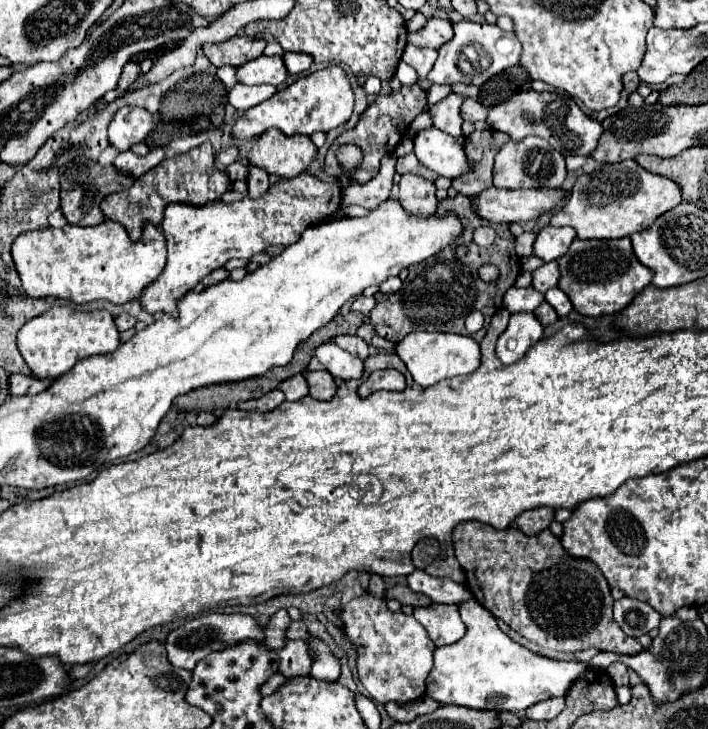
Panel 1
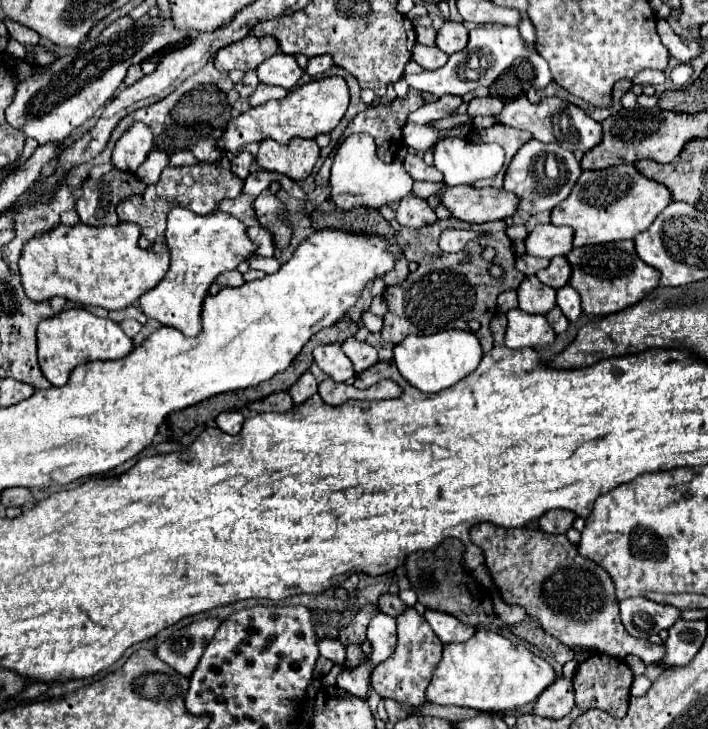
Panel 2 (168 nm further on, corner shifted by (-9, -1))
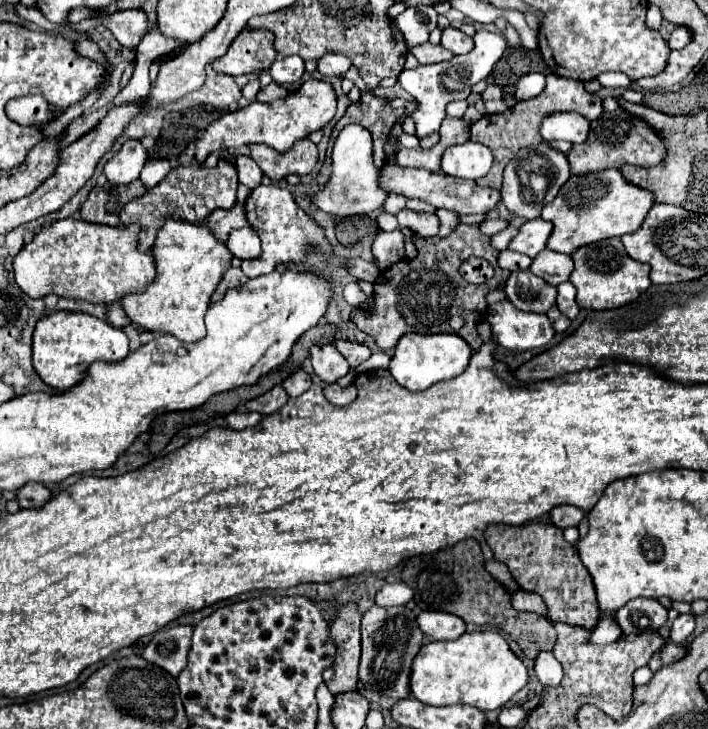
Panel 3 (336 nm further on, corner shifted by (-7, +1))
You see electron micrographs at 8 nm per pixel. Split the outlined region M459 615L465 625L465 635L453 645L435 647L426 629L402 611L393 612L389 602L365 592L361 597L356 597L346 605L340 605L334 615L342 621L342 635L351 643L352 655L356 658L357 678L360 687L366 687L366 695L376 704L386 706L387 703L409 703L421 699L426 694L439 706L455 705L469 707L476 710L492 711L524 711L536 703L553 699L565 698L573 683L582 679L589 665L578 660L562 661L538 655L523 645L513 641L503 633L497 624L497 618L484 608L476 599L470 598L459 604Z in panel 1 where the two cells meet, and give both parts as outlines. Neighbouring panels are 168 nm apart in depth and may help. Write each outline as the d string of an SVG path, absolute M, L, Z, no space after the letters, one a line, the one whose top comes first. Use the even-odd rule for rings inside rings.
M365 592L346 605L340 605L334 615L342 621L342 635L351 643L350 651L356 658L360 687L366 687L363 691L371 700L386 706L391 702L409 703L426 694L426 681L434 666L437 647L412 614L393 612L384 598Z
M470 598L459 604L459 615L465 625L465 635L453 645L438 647L434 651L434 666L426 681L426 696L438 702L439 706L455 705L476 710L492 711L524 711L536 703L553 699L565 698L573 683L582 679L589 665L578 660L562 661L538 655L523 645L513 641L503 633L497 624L497 618L484 608L476 599Z

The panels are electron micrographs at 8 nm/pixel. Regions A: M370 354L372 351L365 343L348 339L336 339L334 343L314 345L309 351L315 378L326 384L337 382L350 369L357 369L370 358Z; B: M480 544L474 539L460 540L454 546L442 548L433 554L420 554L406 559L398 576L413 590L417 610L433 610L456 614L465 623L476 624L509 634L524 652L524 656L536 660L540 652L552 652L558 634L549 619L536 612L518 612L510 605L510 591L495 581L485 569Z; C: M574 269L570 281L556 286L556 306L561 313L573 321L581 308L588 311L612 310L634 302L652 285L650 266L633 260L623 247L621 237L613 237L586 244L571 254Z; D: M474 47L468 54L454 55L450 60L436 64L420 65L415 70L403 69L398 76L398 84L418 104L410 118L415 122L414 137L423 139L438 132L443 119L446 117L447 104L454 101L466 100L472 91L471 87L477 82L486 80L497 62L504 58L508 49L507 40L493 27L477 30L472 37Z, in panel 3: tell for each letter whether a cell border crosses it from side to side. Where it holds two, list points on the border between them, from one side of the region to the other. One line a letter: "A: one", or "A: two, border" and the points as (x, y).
A: two, border (334, 343), (333, 345), (344, 357), (350, 368)
B: one
C: two, border (570, 280), (575, 288), (576, 303), (580, 308)
D: one

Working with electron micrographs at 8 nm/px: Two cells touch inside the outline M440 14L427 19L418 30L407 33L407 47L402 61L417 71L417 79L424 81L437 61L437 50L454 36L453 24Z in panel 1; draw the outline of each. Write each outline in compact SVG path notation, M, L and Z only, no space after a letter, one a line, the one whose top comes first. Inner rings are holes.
M440 14L427 19L426 24L423 24L418 30L407 33L407 44L412 44L417 47L429 48L438 50L441 45L445 45L454 36L453 24Z
M407 44L401 59L417 71L418 80L424 81L437 61L437 50Z

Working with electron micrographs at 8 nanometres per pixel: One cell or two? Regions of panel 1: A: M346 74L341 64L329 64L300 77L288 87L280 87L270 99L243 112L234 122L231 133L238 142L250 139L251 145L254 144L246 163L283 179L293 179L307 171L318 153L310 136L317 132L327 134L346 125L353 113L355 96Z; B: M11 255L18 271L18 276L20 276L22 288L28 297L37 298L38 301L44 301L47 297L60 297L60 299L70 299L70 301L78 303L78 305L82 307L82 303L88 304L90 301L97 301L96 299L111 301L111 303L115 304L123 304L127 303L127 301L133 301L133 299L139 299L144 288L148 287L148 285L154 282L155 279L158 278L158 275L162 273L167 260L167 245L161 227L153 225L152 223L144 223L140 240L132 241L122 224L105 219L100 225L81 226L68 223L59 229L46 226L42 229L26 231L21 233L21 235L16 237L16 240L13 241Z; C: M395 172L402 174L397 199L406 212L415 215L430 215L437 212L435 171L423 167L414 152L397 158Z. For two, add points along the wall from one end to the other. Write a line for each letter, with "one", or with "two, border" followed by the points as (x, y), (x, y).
A: two, border (309, 136), (301, 133), (286, 135), (275, 126), (271, 126), (251, 141)
B: one
C: two, border (402, 174), (411, 172), (434, 182)

